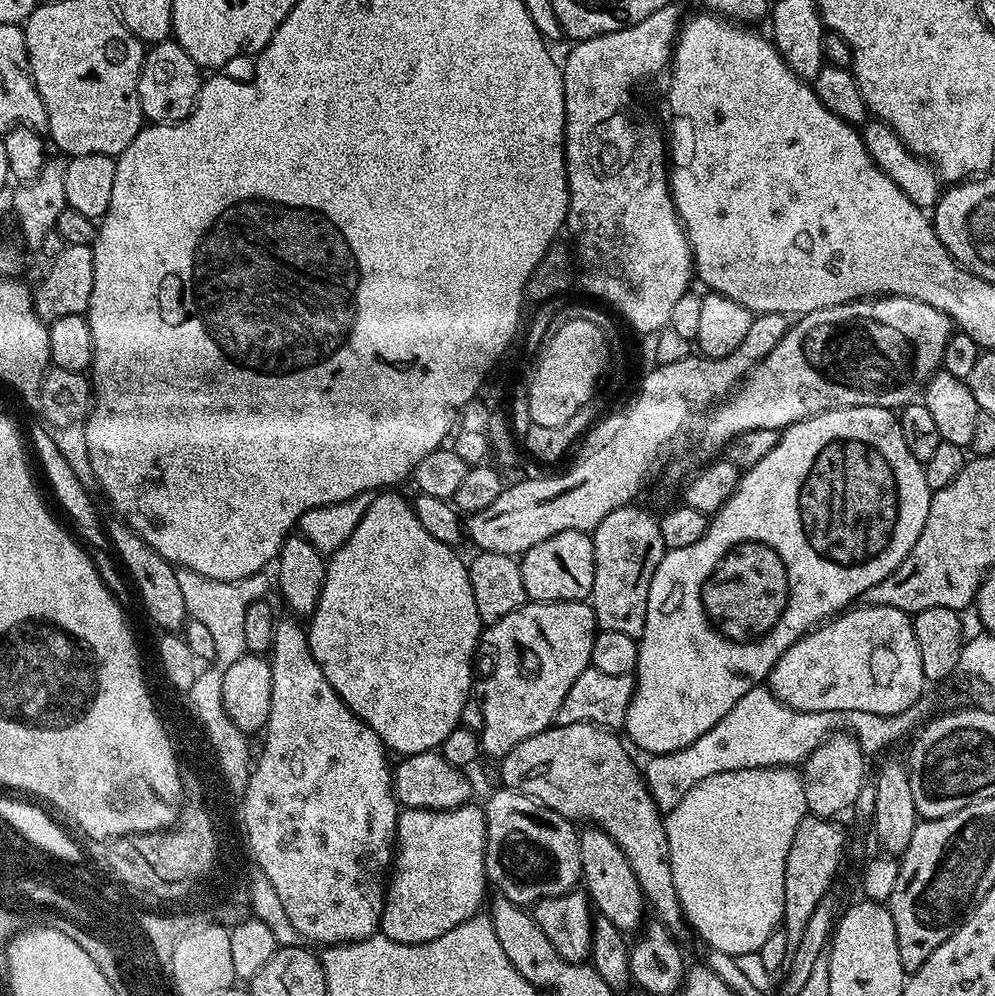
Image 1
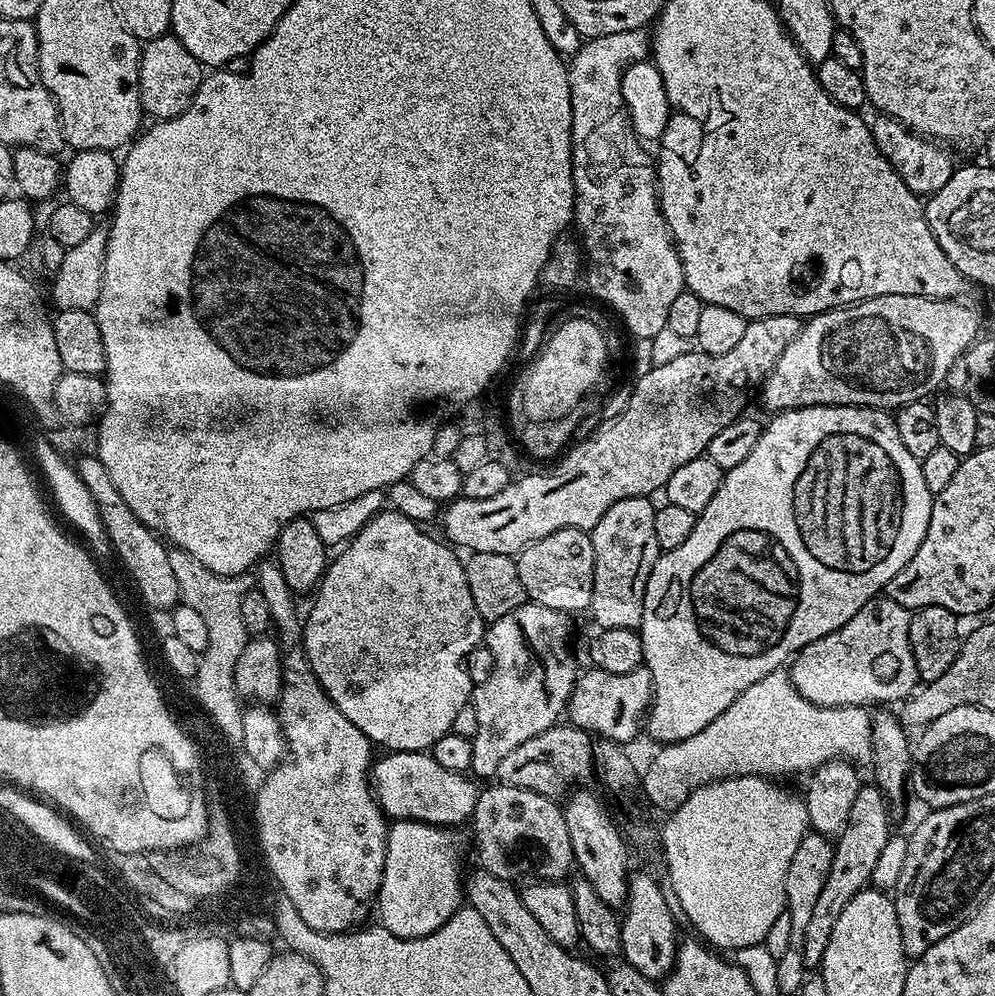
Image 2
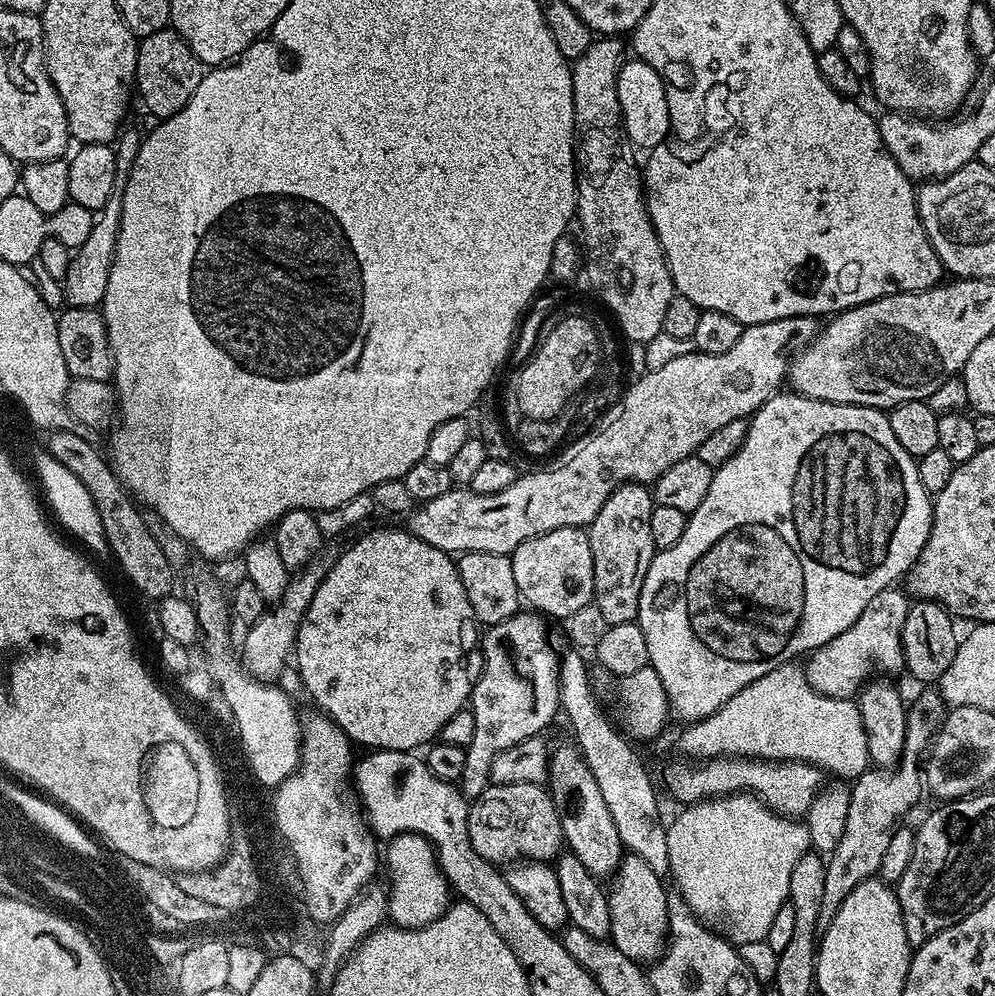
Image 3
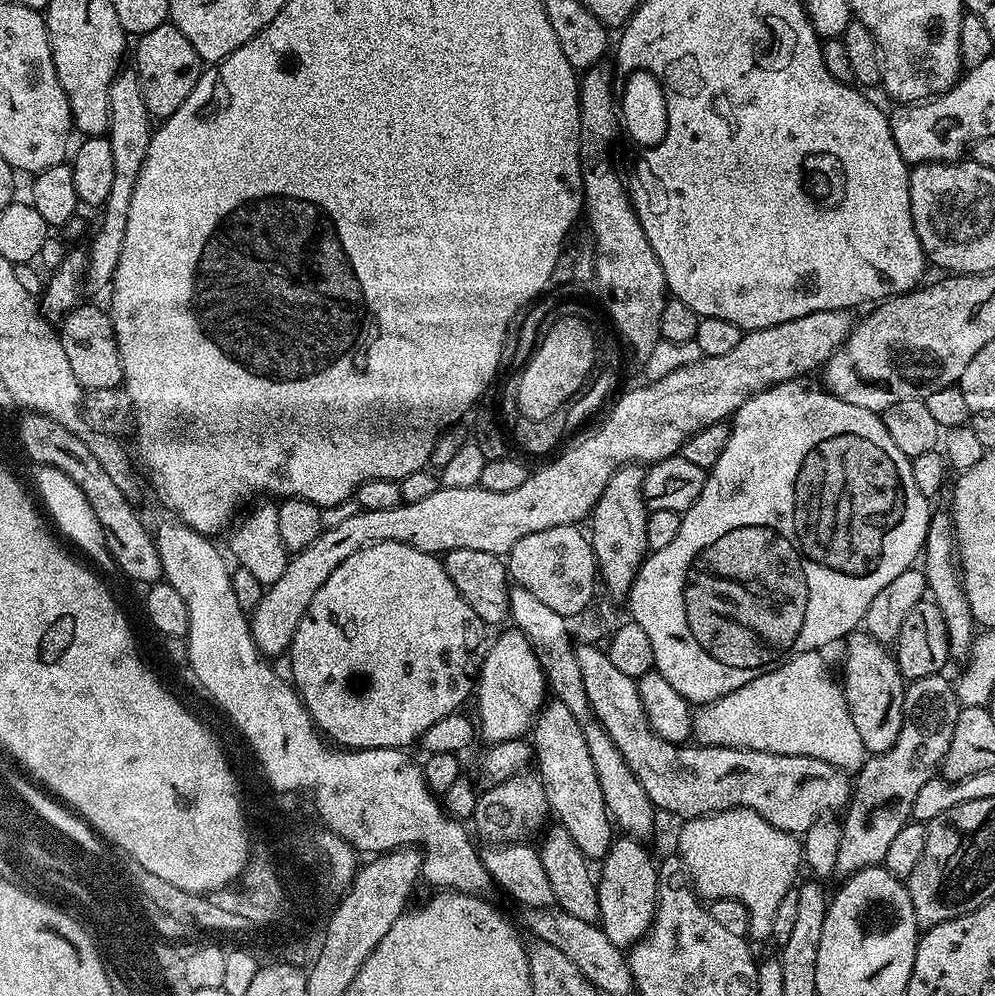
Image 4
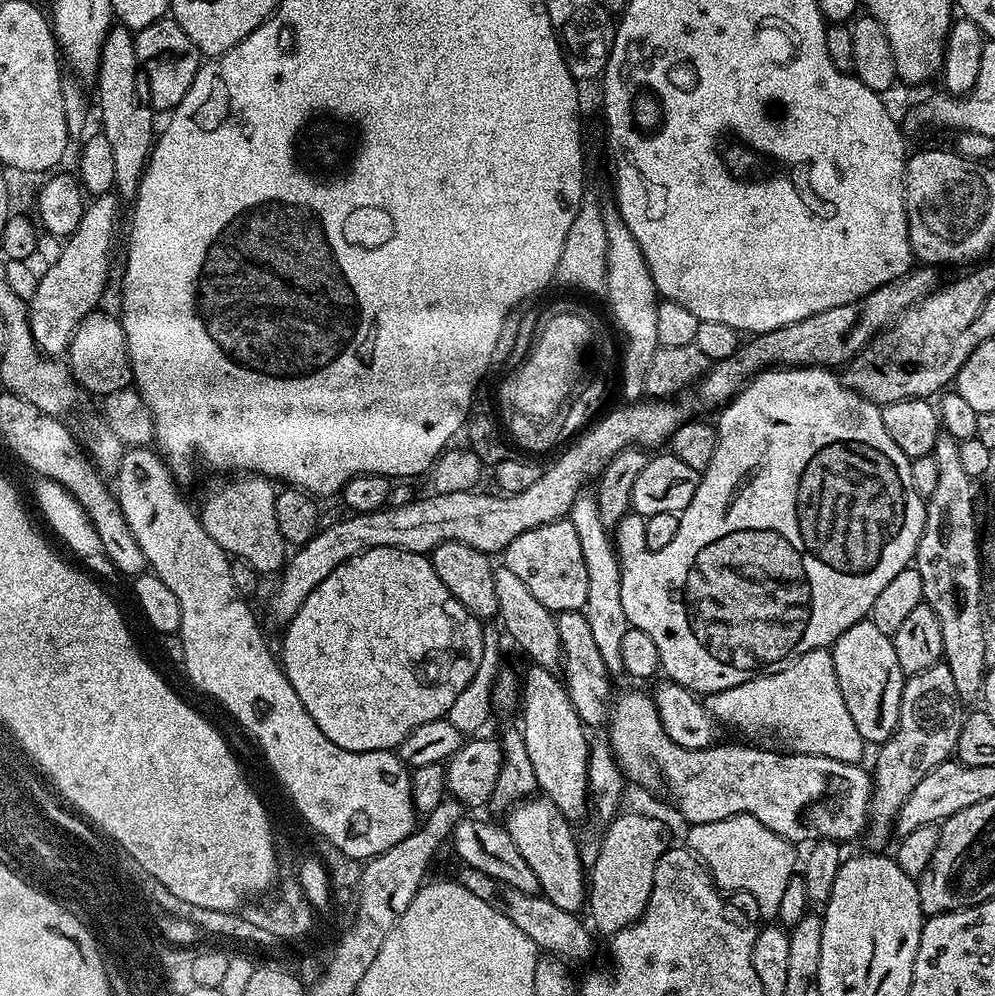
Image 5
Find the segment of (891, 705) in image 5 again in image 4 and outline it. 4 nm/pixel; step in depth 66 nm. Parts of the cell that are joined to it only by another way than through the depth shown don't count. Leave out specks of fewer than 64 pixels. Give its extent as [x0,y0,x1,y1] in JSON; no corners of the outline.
[842,630,906,754]

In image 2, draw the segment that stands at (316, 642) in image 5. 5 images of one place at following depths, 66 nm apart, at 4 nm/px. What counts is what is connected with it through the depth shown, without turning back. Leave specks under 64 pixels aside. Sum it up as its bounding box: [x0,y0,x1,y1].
[303,510,486,752]

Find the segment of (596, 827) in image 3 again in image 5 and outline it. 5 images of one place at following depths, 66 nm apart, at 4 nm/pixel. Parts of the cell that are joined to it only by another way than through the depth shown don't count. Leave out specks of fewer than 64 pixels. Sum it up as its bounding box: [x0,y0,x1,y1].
[522,664,590,822]

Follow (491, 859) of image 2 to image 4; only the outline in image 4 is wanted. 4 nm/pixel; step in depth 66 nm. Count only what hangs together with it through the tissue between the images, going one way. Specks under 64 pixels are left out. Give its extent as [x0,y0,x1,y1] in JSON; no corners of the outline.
[470,770,549,844]

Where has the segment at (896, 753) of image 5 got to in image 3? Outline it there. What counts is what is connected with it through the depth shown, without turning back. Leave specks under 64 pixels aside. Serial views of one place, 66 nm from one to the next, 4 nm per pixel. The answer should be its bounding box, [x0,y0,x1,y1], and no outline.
[818,686,946,926]

